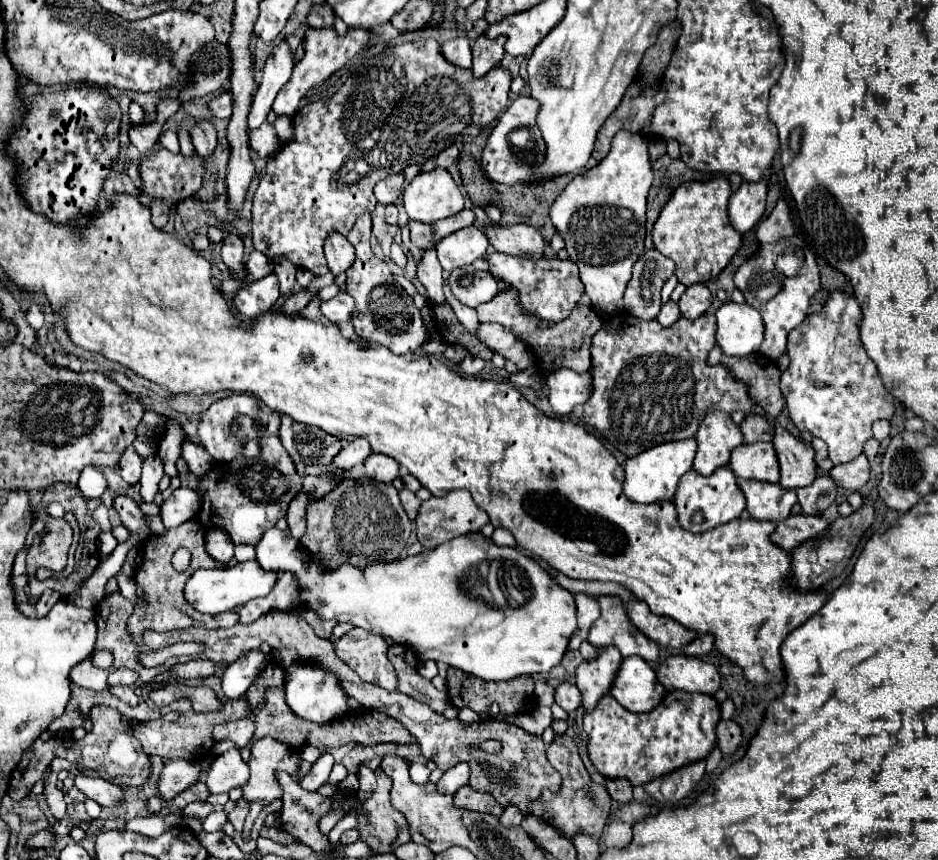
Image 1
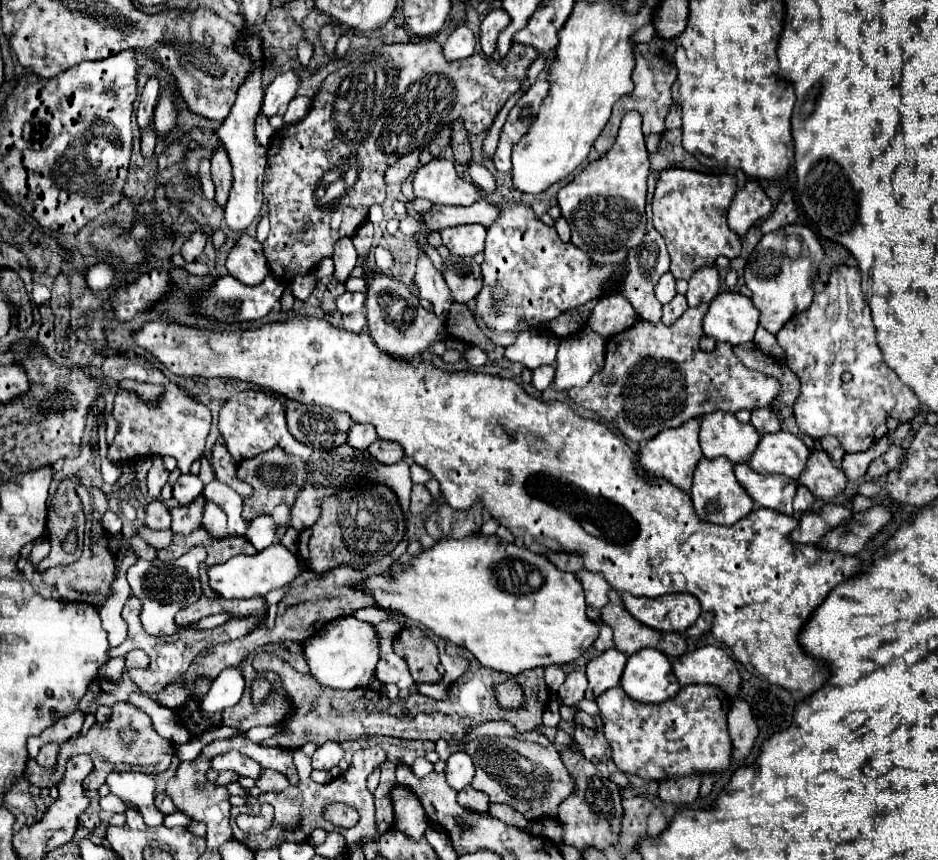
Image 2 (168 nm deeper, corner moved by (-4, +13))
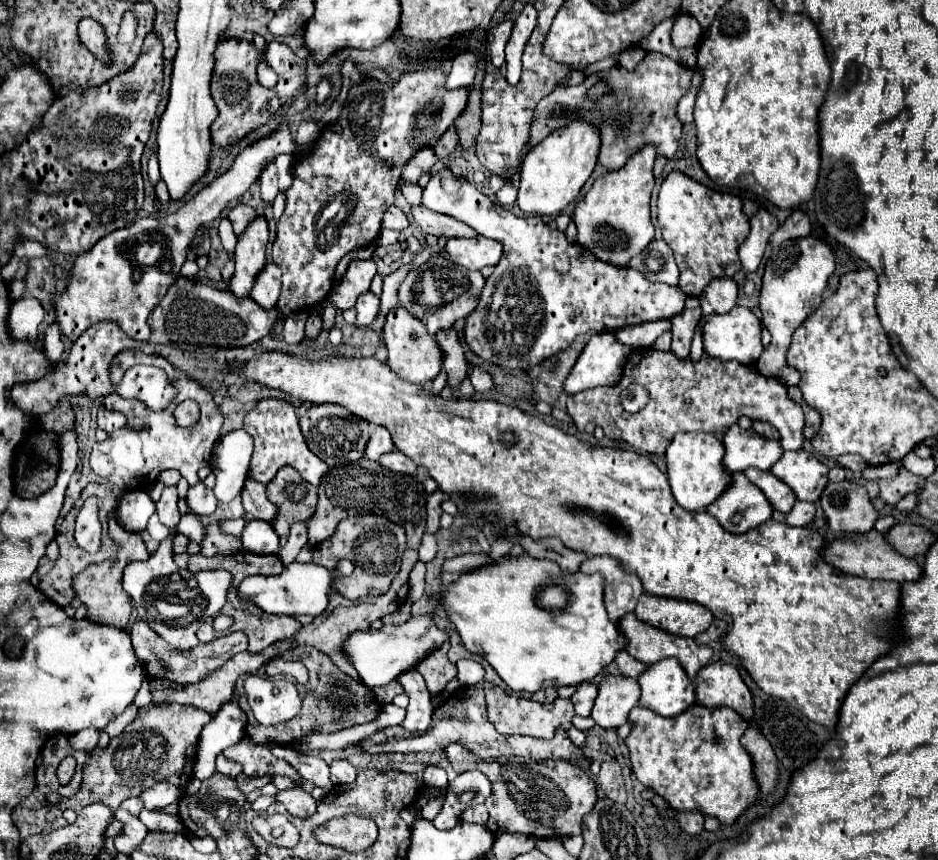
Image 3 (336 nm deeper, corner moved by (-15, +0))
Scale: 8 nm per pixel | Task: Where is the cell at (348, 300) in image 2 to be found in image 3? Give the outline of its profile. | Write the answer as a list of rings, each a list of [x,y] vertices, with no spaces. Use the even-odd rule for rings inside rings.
[[[371,291],[361,293],[355,309],[357,309],[357,325],[365,327],[365,325],[369,325],[369,323],[377,317],[377,313],[379,313],[379,297],[377,297],[375,293],[371,293]]]

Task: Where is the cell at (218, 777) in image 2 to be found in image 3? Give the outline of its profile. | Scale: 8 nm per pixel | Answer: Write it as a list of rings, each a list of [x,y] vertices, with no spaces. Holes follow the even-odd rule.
[[[241,773],[241,775],[237,777],[237,785],[239,785],[239,789],[246,795],[251,793],[253,789],[263,787],[263,785],[269,783],[269,781],[271,781],[271,775],[267,775],[267,777],[247,777],[245,773]]]

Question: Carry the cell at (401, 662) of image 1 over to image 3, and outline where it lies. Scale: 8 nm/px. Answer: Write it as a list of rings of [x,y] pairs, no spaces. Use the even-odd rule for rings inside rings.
[[[443,643],[439,649],[435,649],[433,653],[429,653],[417,665],[417,671],[423,675],[423,679],[427,683],[427,689],[433,695],[439,695],[445,689],[445,685],[451,679],[457,677],[457,667],[449,661],[447,651],[449,651],[449,643]]]

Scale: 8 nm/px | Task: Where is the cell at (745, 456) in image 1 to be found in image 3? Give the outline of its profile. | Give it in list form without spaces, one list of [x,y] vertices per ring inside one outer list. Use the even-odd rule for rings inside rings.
[[[785,451],[771,473],[787,483],[799,501],[817,501],[827,485],[829,469],[809,451]]]

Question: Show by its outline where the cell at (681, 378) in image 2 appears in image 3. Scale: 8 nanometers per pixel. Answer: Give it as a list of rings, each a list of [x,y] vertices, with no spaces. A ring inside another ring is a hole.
[[[653,347],[635,349],[631,353],[627,365],[625,365],[623,377],[617,385],[601,387],[599,391],[591,389],[591,391],[583,391],[577,395],[569,395],[567,397],[567,413],[573,417],[573,421],[581,433],[593,433],[593,429],[597,425],[601,425],[609,439],[625,441],[635,451],[651,453],[651,455],[663,455],[667,445],[671,443],[673,435],[677,435],[677,433],[687,433],[687,431],[721,433],[723,429],[729,429],[731,425],[735,425],[741,415],[747,415],[751,419],[763,419],[763,421],[769,421],[773,427],[777,427],[777,431],[781,433],[781,439],[785,439],[785,441],[781,441],[785,451],[799,451],[799,449],[803,449],[803,443],[805,443],[803,409],[799,407],[799,403],[795,403],[787,397],[787,387],[779,379],[763,377],[763,375],[755,373],[751,367],[741,365],[737,361],[721,361],[721,359],[711,359],[707,355],[703,355],[701,361],[693,365],[689,359],[679,361],[671,351],[665,353],[665,351],[657,351]],[[631,383],[641,383],[651,395],[649,405],[643,411],[639,411],[637,415],[627,413],[619,403],[621,391],[627,389]]]

